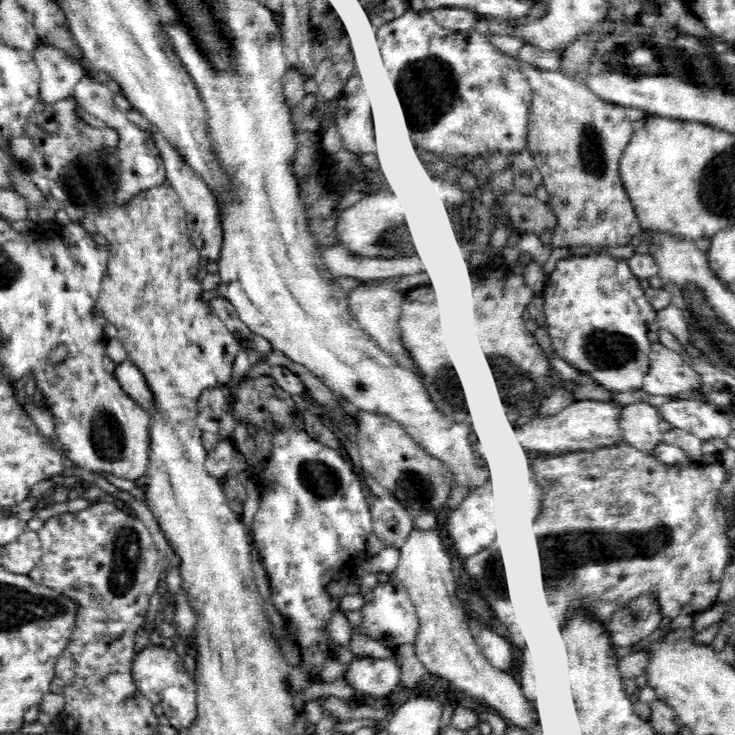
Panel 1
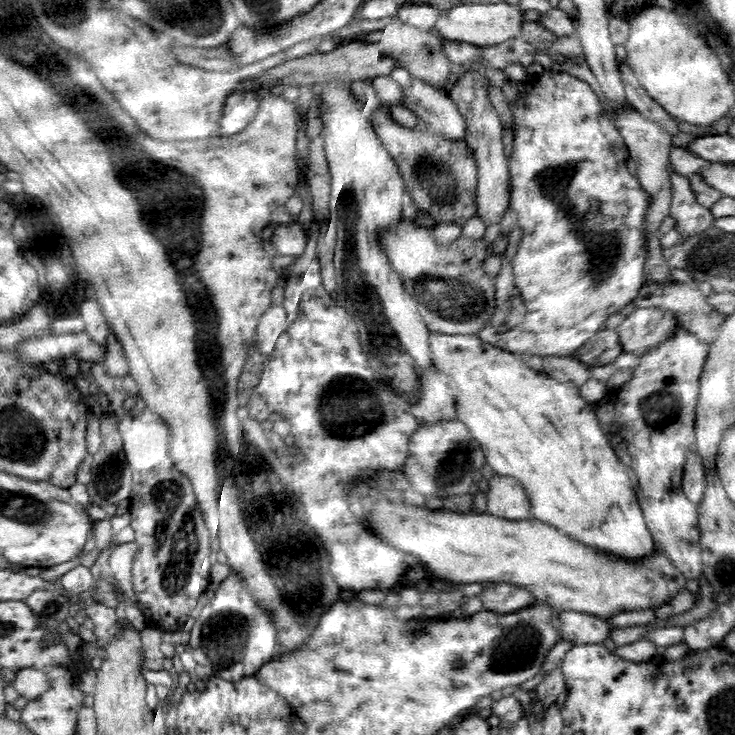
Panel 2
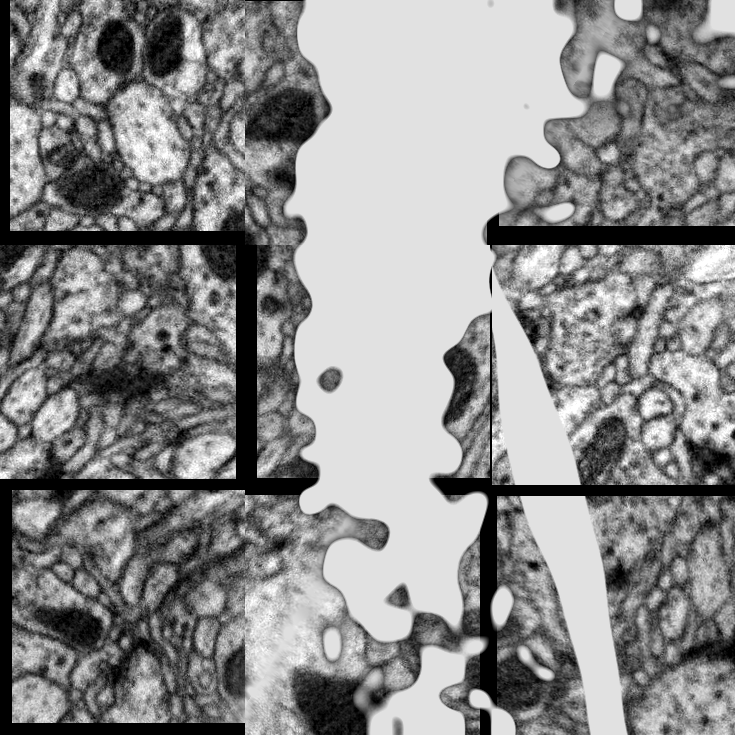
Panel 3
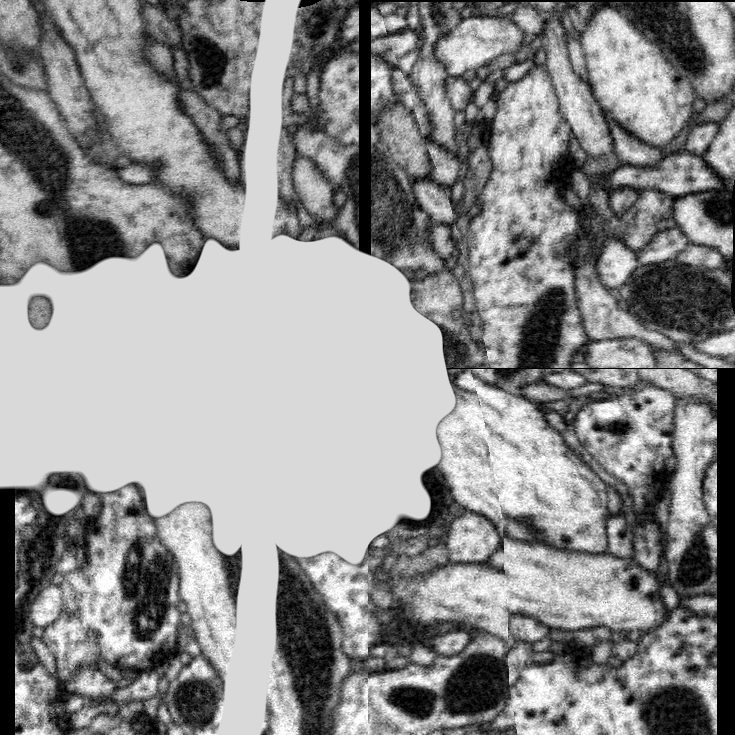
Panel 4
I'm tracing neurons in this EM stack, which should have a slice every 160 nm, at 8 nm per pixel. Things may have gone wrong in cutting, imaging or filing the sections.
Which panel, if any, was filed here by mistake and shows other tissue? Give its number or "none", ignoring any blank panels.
3

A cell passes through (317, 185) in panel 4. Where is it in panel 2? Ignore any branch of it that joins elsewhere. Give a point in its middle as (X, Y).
(443, 177)

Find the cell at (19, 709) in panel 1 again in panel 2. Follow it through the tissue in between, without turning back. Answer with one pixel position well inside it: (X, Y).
(19, 645)

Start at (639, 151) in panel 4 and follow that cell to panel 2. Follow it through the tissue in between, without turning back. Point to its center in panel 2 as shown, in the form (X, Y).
(647, 108)

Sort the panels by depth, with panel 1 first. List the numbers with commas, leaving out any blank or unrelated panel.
1, 4, 2

